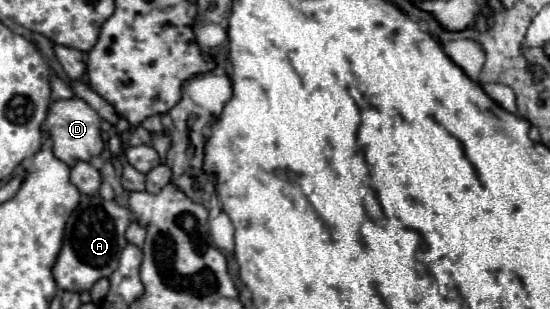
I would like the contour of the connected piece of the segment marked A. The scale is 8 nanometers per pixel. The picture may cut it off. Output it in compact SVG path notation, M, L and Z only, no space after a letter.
M82 194L80 204L74 208L66 224L62 250L52 266L52 274L56 278L58 288L84 292L90 290L96 280L108 278L118 268L120 252L128 244L124 238L128 224L130 224L130 214L124 206L118 206L116 202L108 202L98 194L94 196Z

